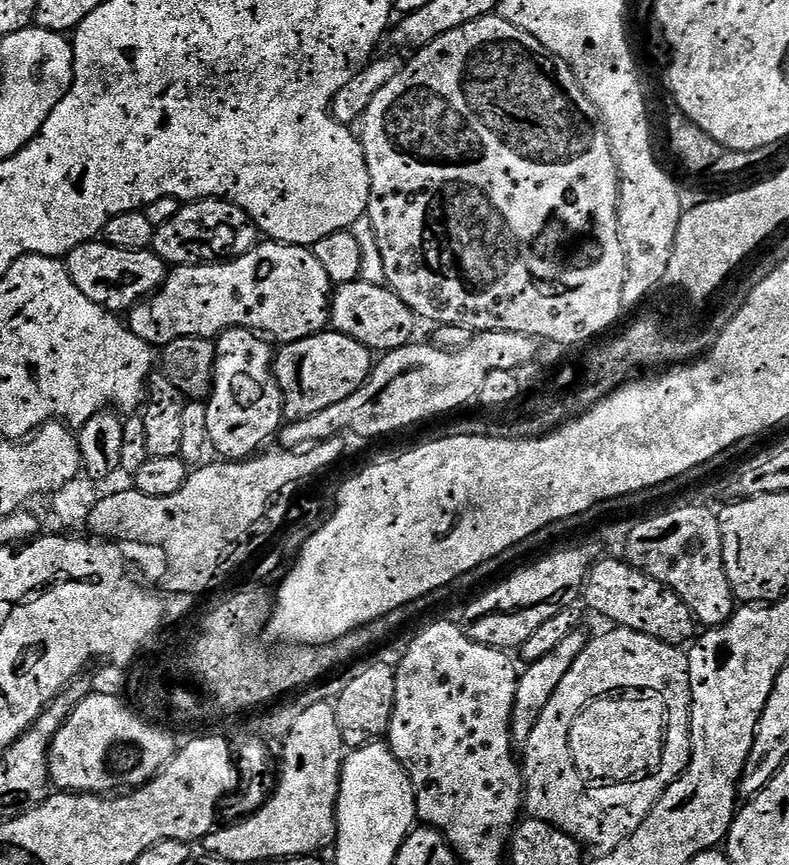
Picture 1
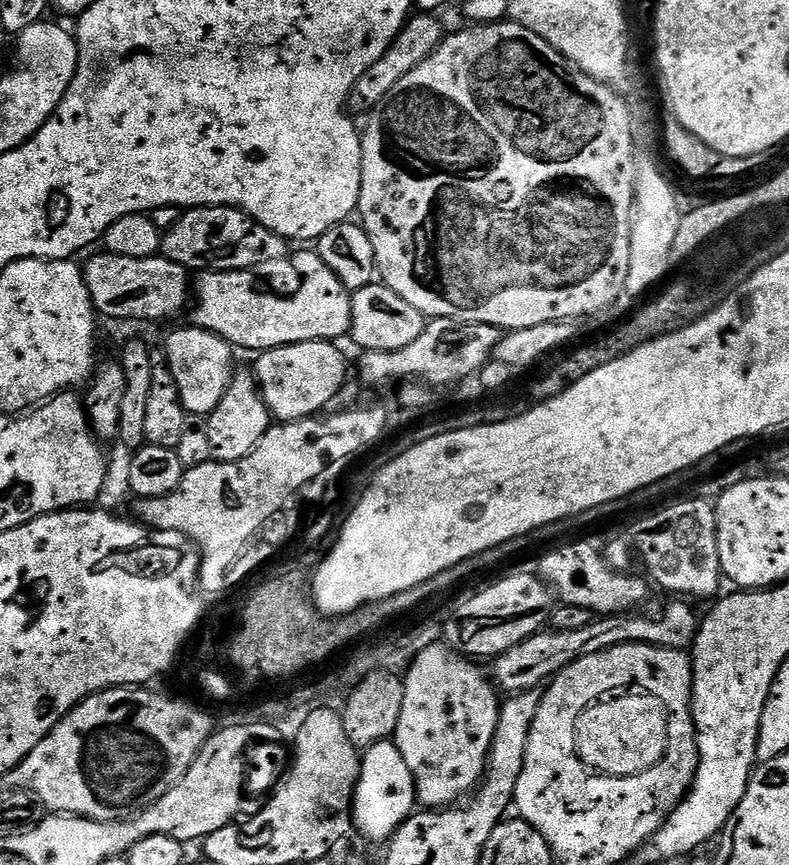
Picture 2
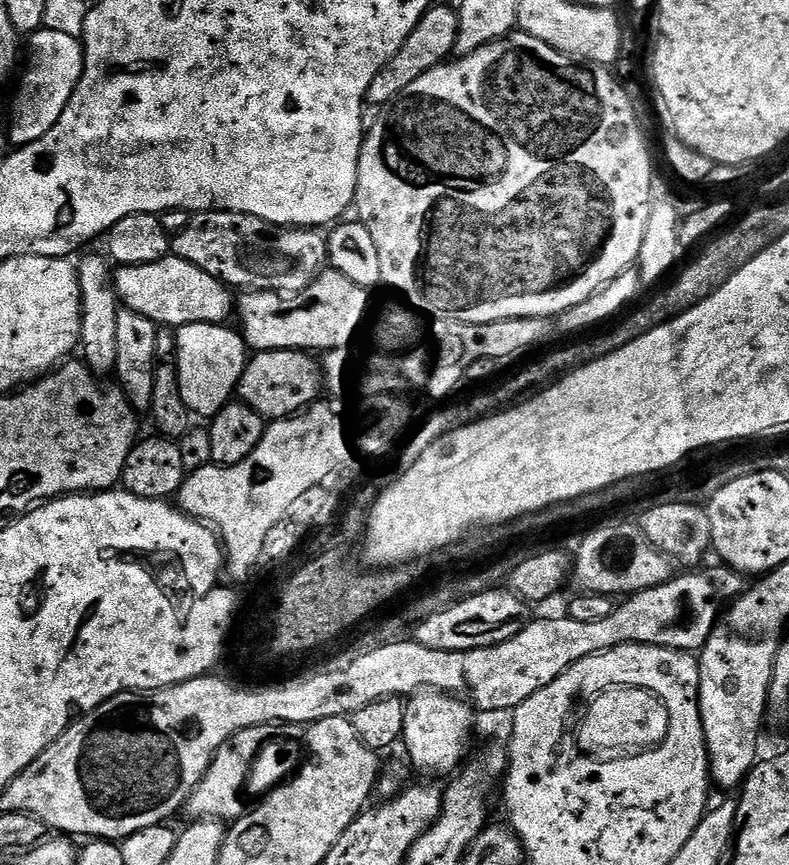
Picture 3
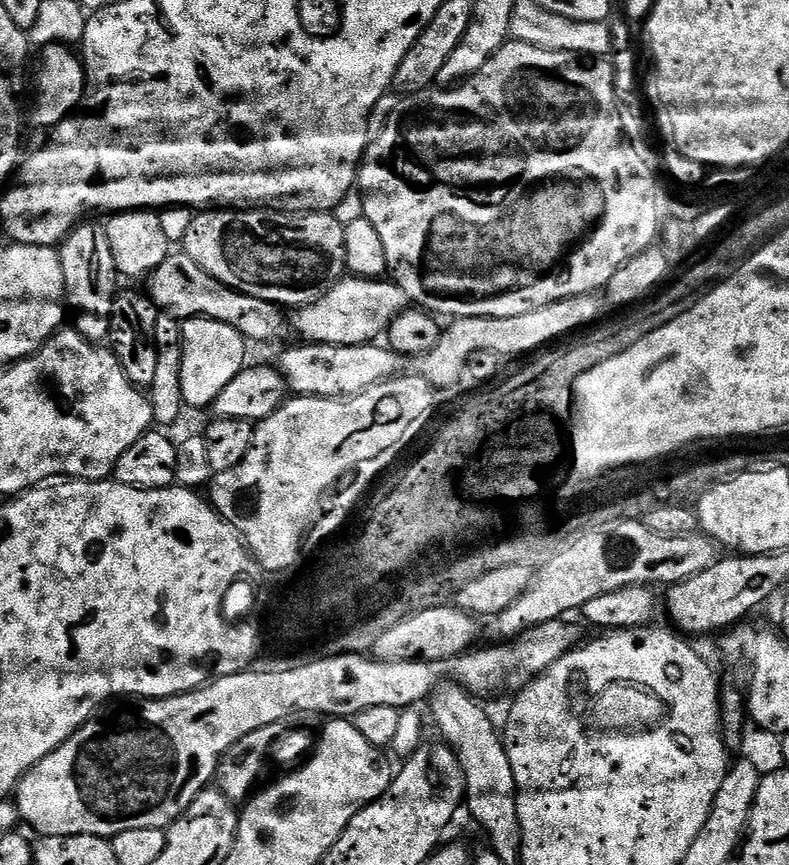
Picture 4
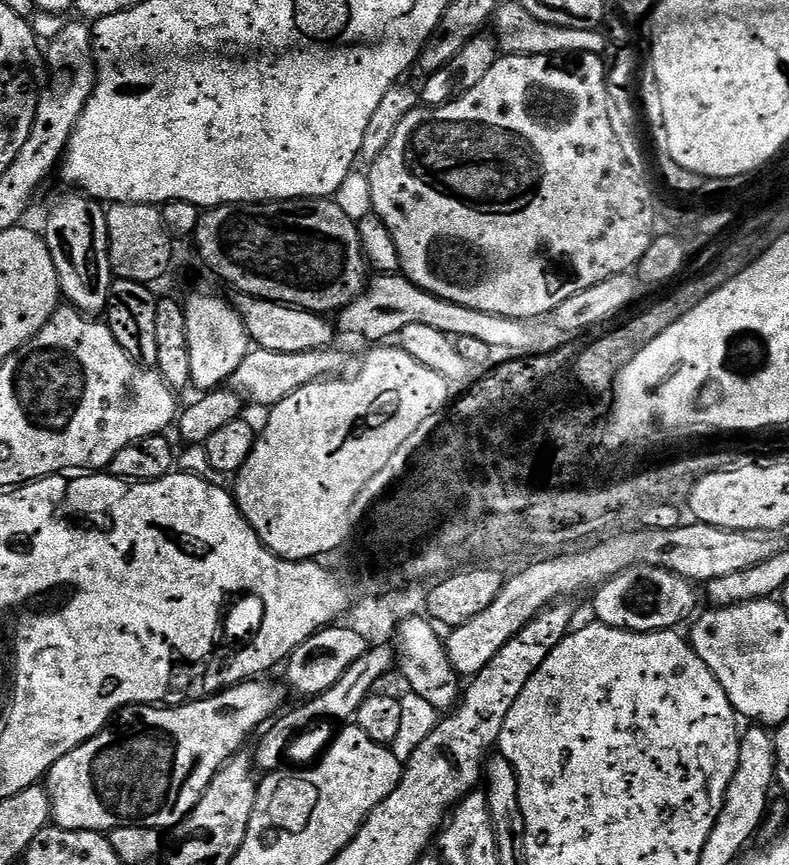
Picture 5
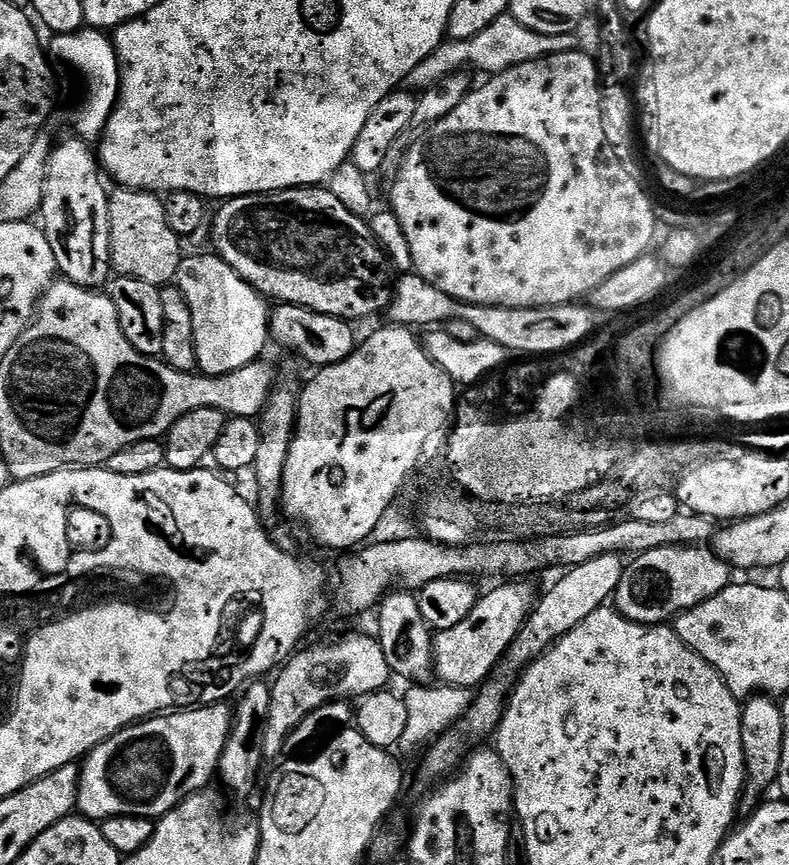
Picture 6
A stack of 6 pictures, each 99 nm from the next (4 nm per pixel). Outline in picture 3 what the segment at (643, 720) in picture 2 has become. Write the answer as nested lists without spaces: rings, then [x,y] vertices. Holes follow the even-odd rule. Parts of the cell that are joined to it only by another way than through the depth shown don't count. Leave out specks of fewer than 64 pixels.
[[[610,688],[587,701],[579,724],[574,735],[583,755],[601,760],[624,760],[627,756],[650,752],[668,739],[668,707],[644,688]]]

